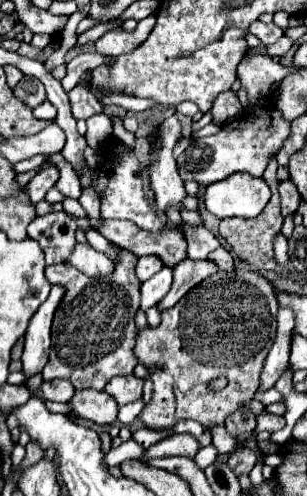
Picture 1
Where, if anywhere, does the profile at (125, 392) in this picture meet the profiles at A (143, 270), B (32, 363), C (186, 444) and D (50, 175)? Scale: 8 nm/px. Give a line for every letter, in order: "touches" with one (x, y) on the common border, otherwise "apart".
A: apart
B: apart
C: apart
D: apart

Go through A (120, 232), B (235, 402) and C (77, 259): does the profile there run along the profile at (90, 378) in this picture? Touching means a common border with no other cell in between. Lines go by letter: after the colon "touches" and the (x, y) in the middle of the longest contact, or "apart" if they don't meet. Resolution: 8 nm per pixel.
A: touches (131, 252)
B: touches (134, 347)
C: touches (88, 274)

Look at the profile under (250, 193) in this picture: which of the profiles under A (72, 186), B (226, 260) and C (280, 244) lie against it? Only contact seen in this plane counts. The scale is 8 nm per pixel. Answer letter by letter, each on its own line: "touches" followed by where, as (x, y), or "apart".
A: apart
B: apart
C: apart

